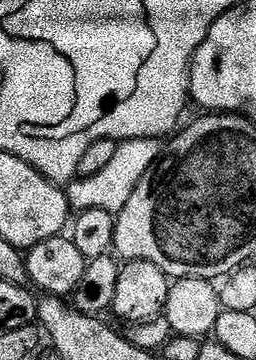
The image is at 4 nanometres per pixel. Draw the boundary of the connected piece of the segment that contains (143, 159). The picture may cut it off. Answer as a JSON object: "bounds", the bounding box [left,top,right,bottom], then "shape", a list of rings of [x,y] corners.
{"bounds":[63,138,163,214],"shape":[[[151,138],[120,141],[111,157],[111,163],[105,169],[99,170],[99,174],[92,178],[75,178],[71,183],[64,185],[63,191],[70,209],[77,214],[91,210],[103,210],[114,214],[121,212],[123,206],[127,206],[127,198],[131,198],[131,194],[135,194],[135,190],[146,183],[147,177],[160,161],[163,155],[161,144],[160,139]]]}

